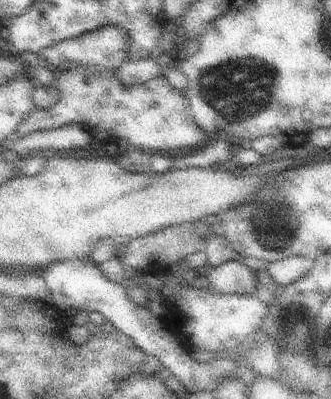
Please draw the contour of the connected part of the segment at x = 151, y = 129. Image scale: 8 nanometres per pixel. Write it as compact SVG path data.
M68 67L56 73L54 87L60 91L56 105L48 109L32 109L24 123L16 129L16 137L24 139L30 133L54 131L66 125L80 123L92 137L102 143L114 143L116 139L128 139L130 147L140 151L178 151L178 149L200 149L206 141L206 131L198 127L190 113L184 91L174 89L164 75L148 83L126 87L118 81L116 73L106 67Z

